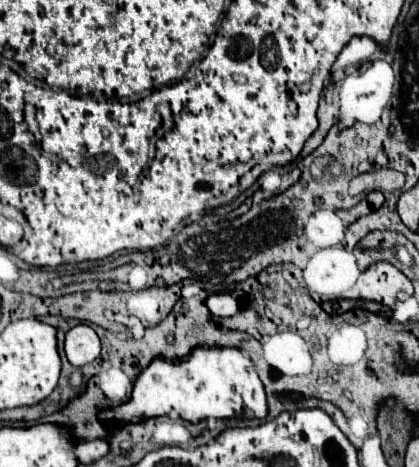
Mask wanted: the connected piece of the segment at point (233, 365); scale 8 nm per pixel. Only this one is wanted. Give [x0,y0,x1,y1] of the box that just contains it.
[98,347,268,429]

